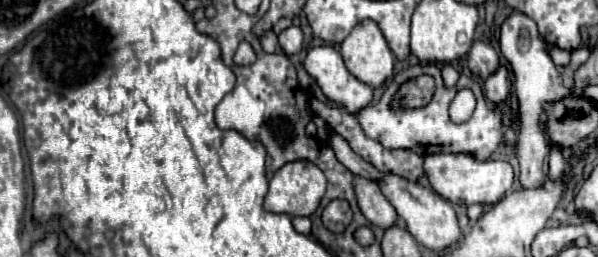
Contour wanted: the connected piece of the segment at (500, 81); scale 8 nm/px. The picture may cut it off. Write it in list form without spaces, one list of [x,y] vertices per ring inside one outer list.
[[[500,66],[500,68],[496,70],[496,74],[492,74],[490,78],[486,78],[486,82],[484,82],[486,98],[488,98],[490,102],[494,102],[494,104],[500,104],[500,102],[504,102],[504,100],[508,98],[510,86],[512,86],[512,82],[510,82],[508,70],[506,70],[504,66]]]

